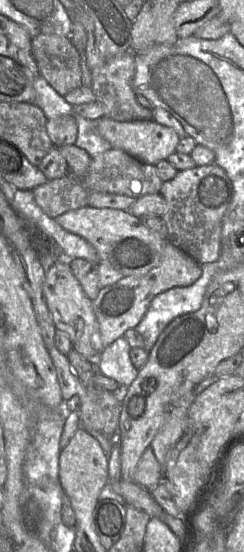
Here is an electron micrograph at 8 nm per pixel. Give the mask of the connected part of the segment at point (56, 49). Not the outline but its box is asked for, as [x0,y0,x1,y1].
[32,33,82,96]

